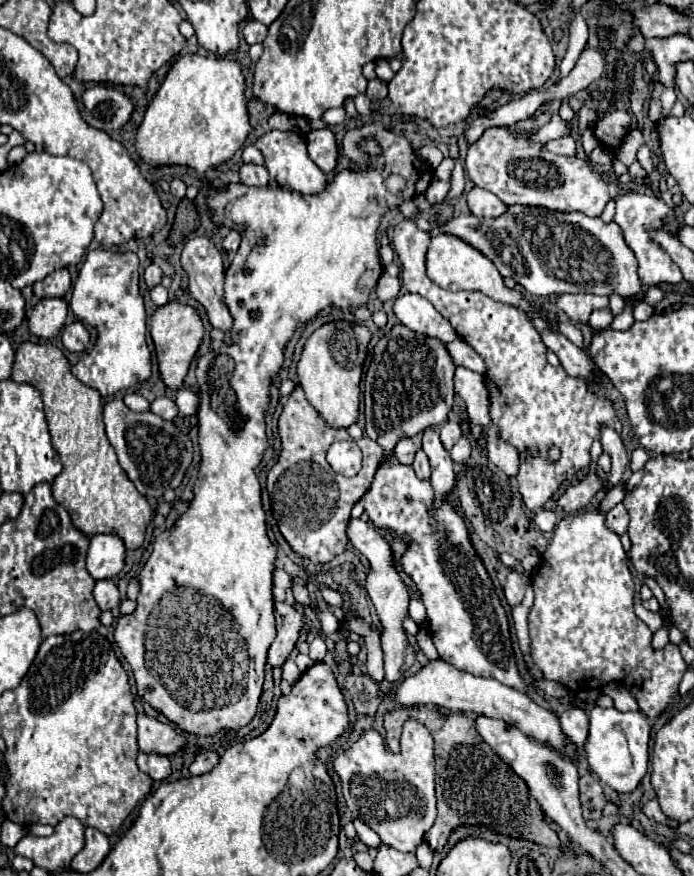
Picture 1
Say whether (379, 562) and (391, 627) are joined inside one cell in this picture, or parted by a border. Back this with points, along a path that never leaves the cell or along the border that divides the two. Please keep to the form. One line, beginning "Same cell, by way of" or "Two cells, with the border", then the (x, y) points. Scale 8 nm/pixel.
Same cell, by way of (393, 595)

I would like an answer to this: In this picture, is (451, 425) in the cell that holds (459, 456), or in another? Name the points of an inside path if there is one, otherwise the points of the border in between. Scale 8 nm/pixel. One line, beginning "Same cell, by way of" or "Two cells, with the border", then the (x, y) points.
Two cells, with the border (451, 451), (451, 449), (454, 447), (454, 444), (456, 444), (456, 442), (463, 436), (463, 433), (465, 431)

